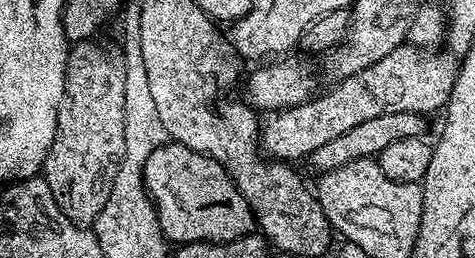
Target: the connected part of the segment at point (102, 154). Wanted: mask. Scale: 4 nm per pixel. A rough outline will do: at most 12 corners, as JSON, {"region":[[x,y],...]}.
{"region":[[72,44],[43,178],[92,225],[124,153],[124,57]]}

